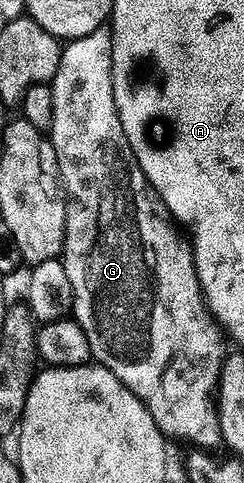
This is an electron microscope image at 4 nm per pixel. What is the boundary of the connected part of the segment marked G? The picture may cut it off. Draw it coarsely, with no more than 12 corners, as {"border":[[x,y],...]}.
{"border":[[113,30],[51,82],[72,320],[166,438],[222,444],[226,334],[119,123]]}

